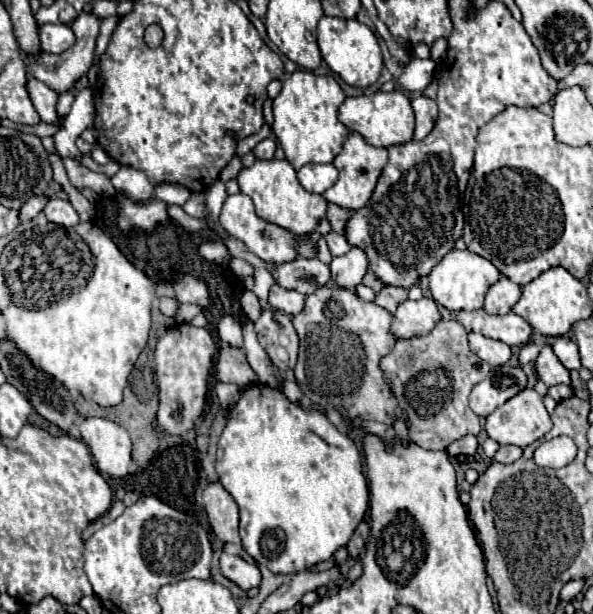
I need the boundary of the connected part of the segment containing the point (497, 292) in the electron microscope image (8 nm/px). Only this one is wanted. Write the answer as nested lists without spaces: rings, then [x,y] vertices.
[[[500,277],[498,283],[494,283],[486,293],[484,309],[490,315],[506,315],[512,311],[516,301],[520,299],[520,285],[512,283],[506,277]]]

